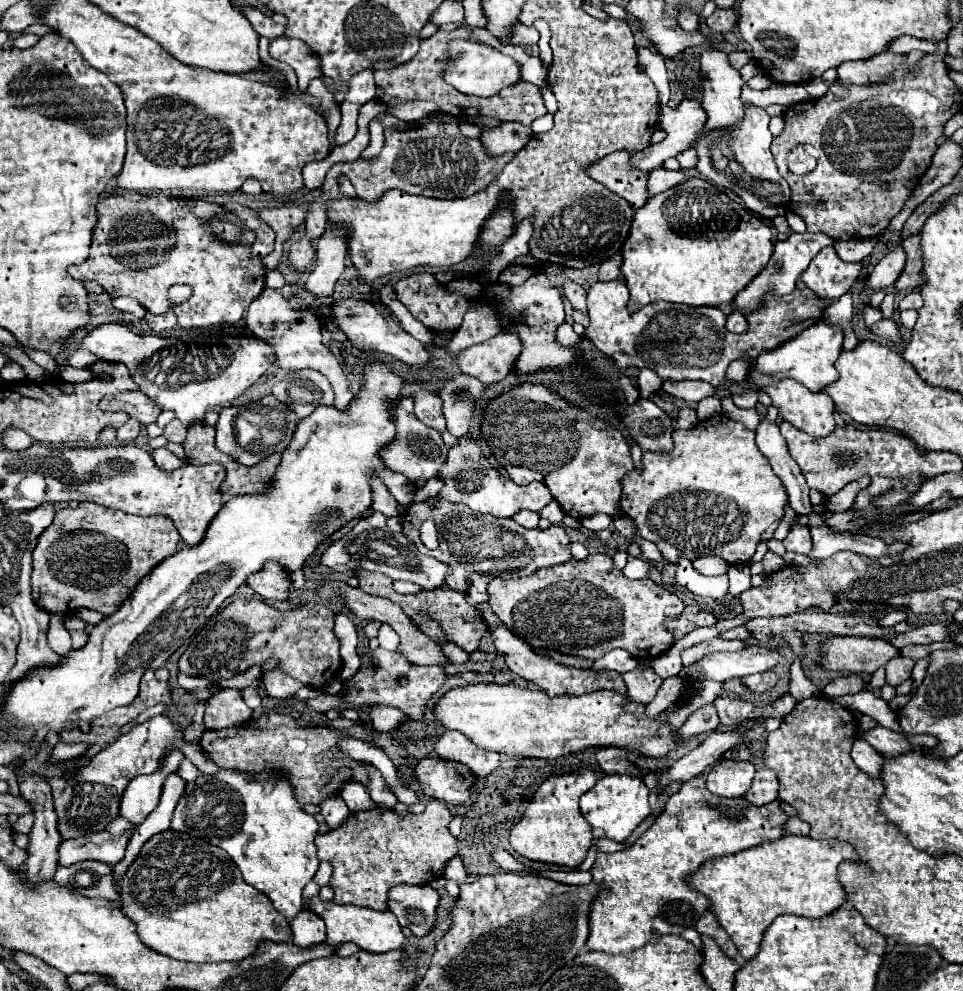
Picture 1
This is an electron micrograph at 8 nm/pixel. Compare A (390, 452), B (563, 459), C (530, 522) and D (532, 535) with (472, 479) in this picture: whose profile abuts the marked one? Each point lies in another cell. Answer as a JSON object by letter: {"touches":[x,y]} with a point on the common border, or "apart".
{"A":{"touches":[442,463]},"B":{"touches":[531,482]},"C":{"touches":[524,509]},"D":{"touches":[468,508]}}

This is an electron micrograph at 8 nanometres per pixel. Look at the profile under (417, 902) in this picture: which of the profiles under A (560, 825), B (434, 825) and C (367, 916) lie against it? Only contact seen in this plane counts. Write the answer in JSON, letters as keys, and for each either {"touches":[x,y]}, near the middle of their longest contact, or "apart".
{"A":"apart","B":{"touches":[402,885]},"C":{"touches":[396,917]}}

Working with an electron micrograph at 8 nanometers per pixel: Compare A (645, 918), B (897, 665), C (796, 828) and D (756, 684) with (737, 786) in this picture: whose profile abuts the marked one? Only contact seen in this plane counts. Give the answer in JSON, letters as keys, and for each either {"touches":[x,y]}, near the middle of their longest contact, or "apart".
{"A":{"touches":[717,794]},"B":"apart","C":"apart","D":"apart"}

